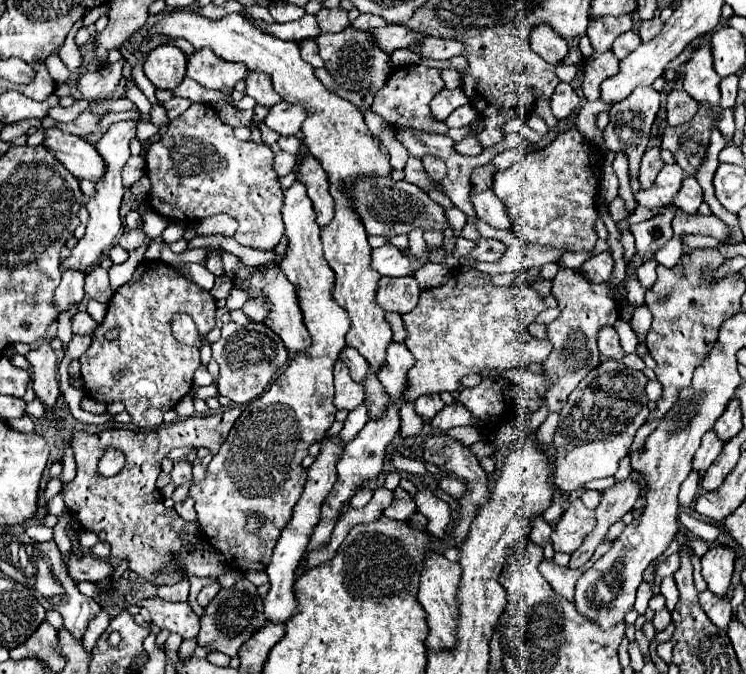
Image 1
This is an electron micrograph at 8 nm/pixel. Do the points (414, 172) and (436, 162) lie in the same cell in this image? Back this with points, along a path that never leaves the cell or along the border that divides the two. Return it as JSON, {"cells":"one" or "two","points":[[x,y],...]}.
{"cells":"two","points":[[421,158],[426,177],[429,178],[431,182],[440,182]]}

